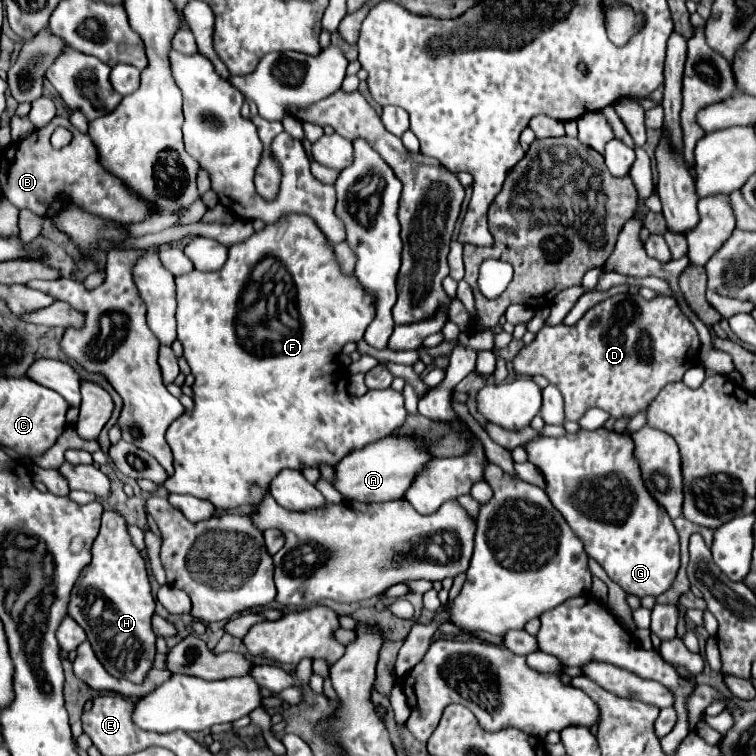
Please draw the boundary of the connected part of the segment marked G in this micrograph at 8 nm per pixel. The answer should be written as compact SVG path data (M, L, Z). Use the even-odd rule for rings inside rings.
M599 428L599 430L581 430L579 434L565 434L561 438L539 438L527 446L527 460L541 470L541 474L545 478L545 492L547 492L549 500L563 514L563 518L569 522L569 526L575 530L575 534L585 542L585 550L587 550L589 558L597 560L613 582L617 582L627 594L635 594L639 598L649 596L649 594L659 596L671 586L671 582L675 580L677 568L679 568L679 536L673 526L673 520L661 510L661 506L657 506L657 502L653 502L653 498L649 498L649 494L641 482L641 472L637 470L637 464L633 462L633 440L629 436L615 434L607 428Z

